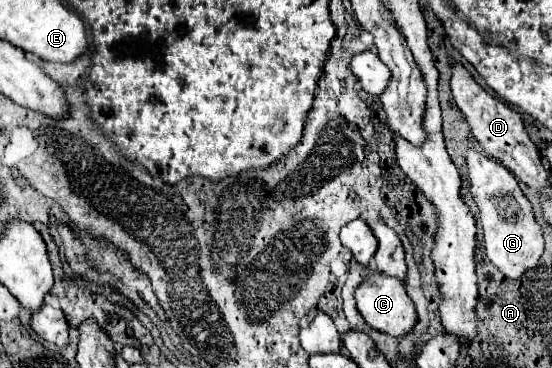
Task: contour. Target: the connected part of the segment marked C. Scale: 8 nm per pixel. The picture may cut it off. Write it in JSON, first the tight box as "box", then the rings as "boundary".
{"box":[355,268,417,336],"boundary":[[[373,268],[373,272],[363,278],[359,288],[355,290],[355,300],[357,300],[357,310],[361,312],[363,320],[371,328],[375,328],[379,332],[387,332],[391,336],[403,336],[417,322],[415,306],[413,306],[411,298],[405,292],[405,284],[399,278],[387,276],[381,270],[377,270],[377,268]]]}

